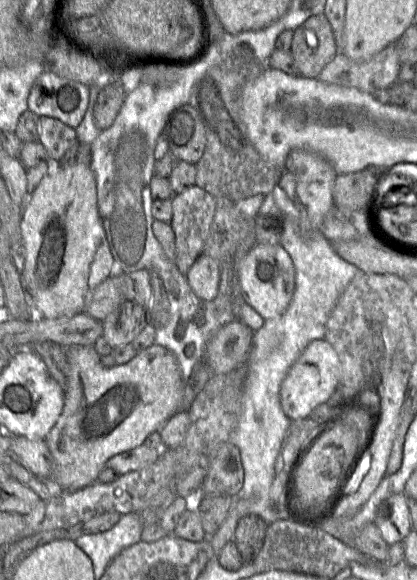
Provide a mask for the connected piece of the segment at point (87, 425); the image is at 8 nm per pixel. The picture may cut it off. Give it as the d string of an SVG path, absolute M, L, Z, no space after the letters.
M153 344L139 351L123 365L106 368L92 346L71 345L65 348L68 363L68 381L62 412L45 437L53 460L51 478L65 491L76 491L97 482L106 462L118 454L140 447L147 436L159 431L180 407L184 382L174 354Z

